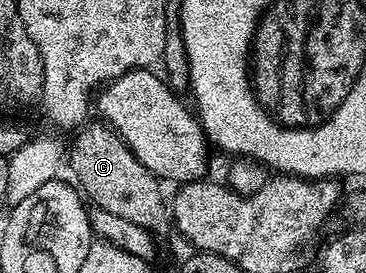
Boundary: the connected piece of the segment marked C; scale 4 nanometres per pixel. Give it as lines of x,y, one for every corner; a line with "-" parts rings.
97,123
79,127
74,145
68,148
68,168
78,179
77,187
86,191
85,199
94,208
103,208
120,218
128,218
128,222
136,222
136,226
144,226
144,230
149,232
161,234
171,231
172,216
168,211
167,197
166,200
162,197
163,185
158,177
150,173
148,166
144,166
136,154
132,154
115,128

